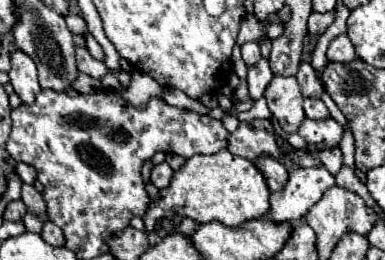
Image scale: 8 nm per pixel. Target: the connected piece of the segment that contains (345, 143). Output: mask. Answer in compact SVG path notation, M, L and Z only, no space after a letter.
M344 128L340 150L342 150L342 156L344 156L344 164L354 168L354 136L352 136L350 128Z

